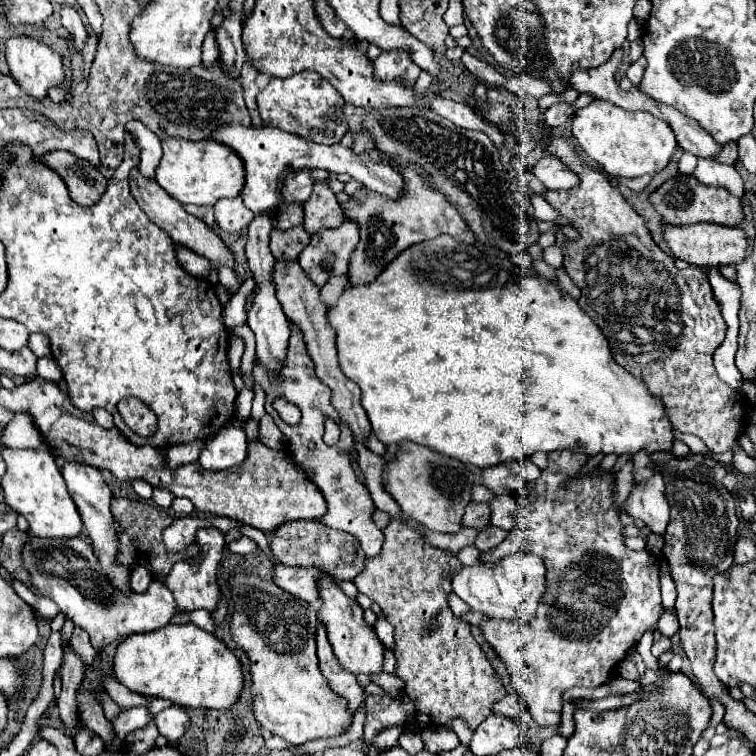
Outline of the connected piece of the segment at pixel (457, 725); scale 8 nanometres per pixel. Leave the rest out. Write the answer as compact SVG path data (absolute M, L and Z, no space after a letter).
M451 721L451 723L449 723L449 729L453 729L453 731L457 733L457 737L459 737L461 745L465 745L465 747L469 745L473 731L471 731L467 725L463 725L463 721Z

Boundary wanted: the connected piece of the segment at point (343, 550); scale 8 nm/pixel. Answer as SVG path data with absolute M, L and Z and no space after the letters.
M297 520L286 522L277 531L269 535L269 549L275 563L281 565L299 565L299 567L321 567L335 581L353 581L365 563L365 553L361 553L361 545L357 545L355 537L349 533L341 533L337 529L329 529L320 521Z

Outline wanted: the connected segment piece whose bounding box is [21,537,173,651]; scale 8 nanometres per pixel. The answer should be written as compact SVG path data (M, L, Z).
M31 537L21 557L25 557L25 569L33 573L33 585L37 585L41 595L53 599L67 619L87 631L91 645L97 651L115 641L123 641L127 635L161 629L173 615L173 595L163 587L163 583L151 581L145 593L121 593L111 585L111 581L107 581L91 545L81 537Z

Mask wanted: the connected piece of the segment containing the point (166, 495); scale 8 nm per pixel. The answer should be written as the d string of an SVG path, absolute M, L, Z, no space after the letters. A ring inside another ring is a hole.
M155 489L153 491L153 501L162 509L169 509L175 496L166 489Z

